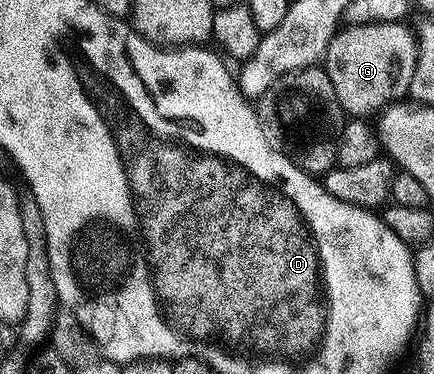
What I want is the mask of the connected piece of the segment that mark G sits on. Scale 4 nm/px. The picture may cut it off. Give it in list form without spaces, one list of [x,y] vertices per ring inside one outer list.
[[[396,21],[346,25],[328,43],[324,71],[332,83],[333,100],[350,119],[370,119],[395,100],[398,84],[409,82],[414,70],[416,37]]]

